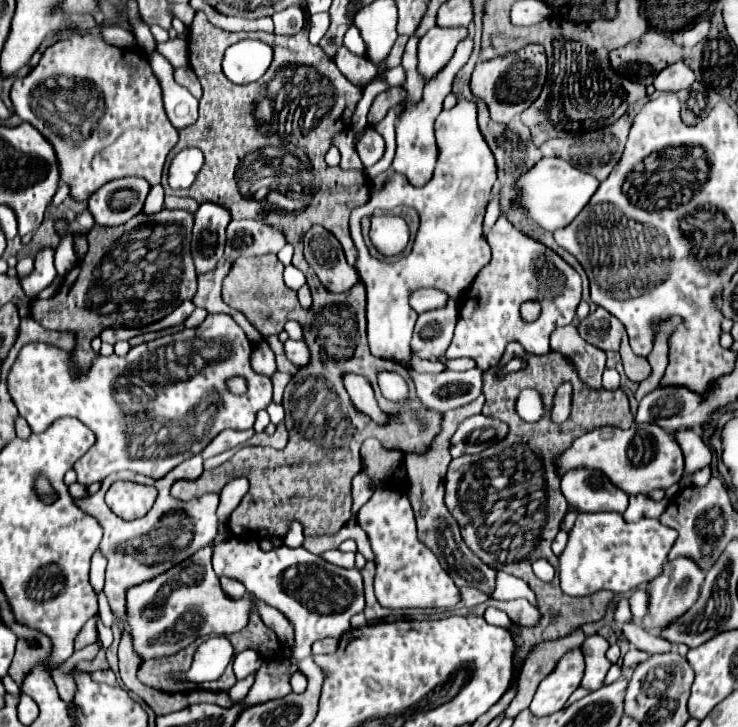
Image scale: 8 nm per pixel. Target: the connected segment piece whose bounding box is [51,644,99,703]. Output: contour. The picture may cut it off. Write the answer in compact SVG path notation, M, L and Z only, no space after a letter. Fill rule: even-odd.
M91 644L91 646L85 646L83 650L77 650L73 652L72 656L67 658L63 662L60 668L54 668L51 670L51 676L55 682L57 691L60 698L69 703L73 699L75 694L76 686L73 677L71 676L71 670L75 668L79 660L85 660L85 658L95 658L99 652L99 646L97 644ZM63 666L63 667L61 667Z

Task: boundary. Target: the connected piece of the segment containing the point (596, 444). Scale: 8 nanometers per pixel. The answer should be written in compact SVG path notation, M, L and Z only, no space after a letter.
M633 424L629 430L603 426L579 436L567 450L555 458L557 476L563 478L569 470L587 468L601 470L611 476L611 482L627 494L649 494L657 488L669 488L683 476L683 452L673 434L657 424Z

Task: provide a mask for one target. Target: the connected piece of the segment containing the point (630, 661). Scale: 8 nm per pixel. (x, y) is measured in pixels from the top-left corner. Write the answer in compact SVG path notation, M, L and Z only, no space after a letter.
M631 647L623 657L622 667L639 664L647 660L649 656L650 655L647 654L646 652Z

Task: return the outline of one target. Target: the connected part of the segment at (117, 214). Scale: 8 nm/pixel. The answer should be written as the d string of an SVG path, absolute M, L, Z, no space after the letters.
M119 178L101 186L89 198L95 226L119 226L143 210L149 182L143 178Z

